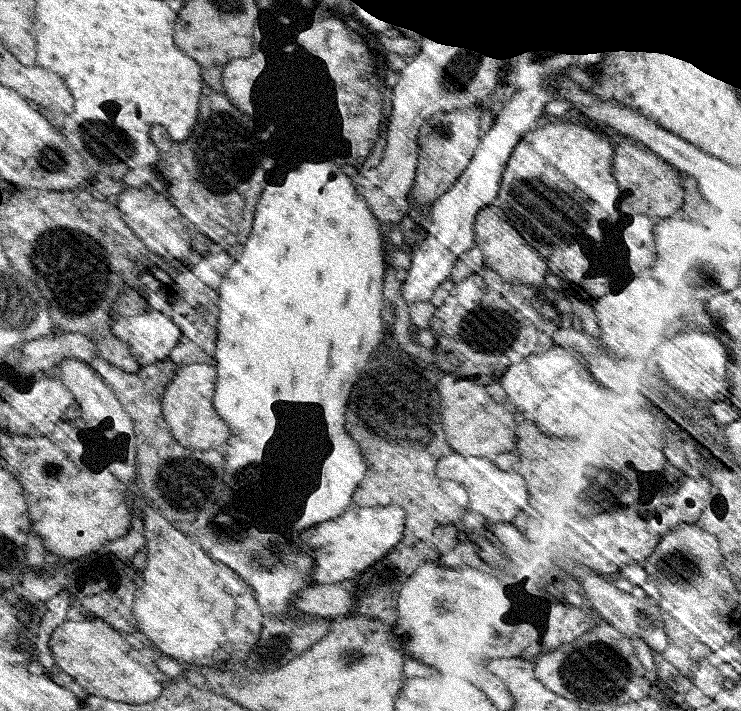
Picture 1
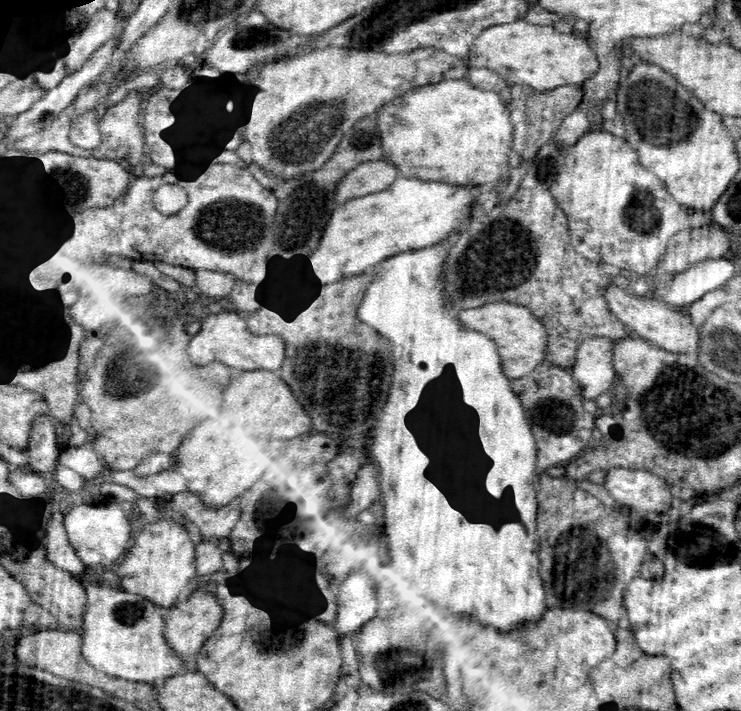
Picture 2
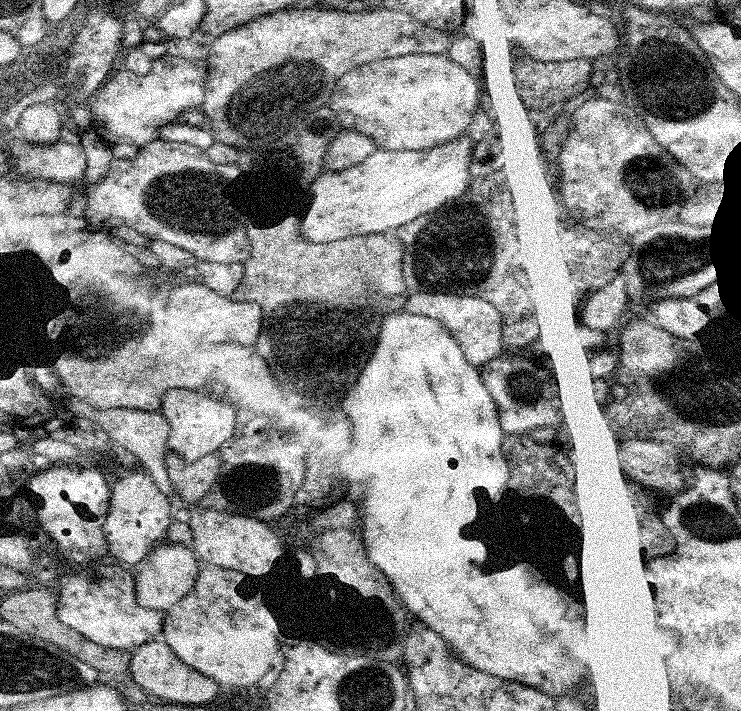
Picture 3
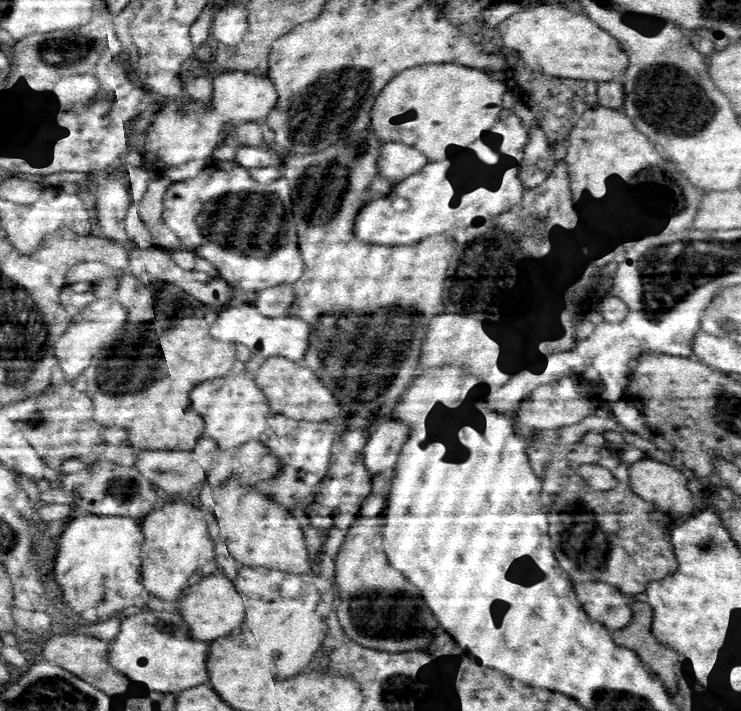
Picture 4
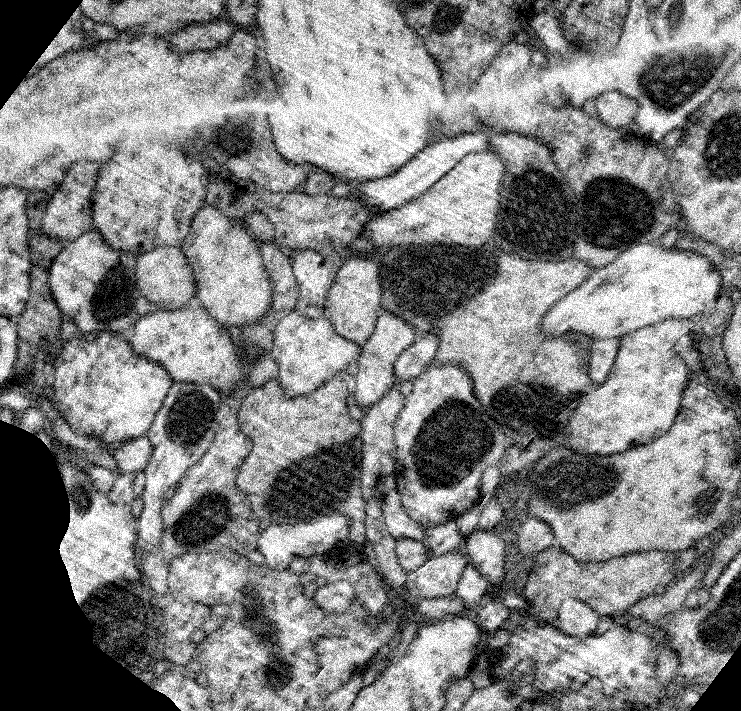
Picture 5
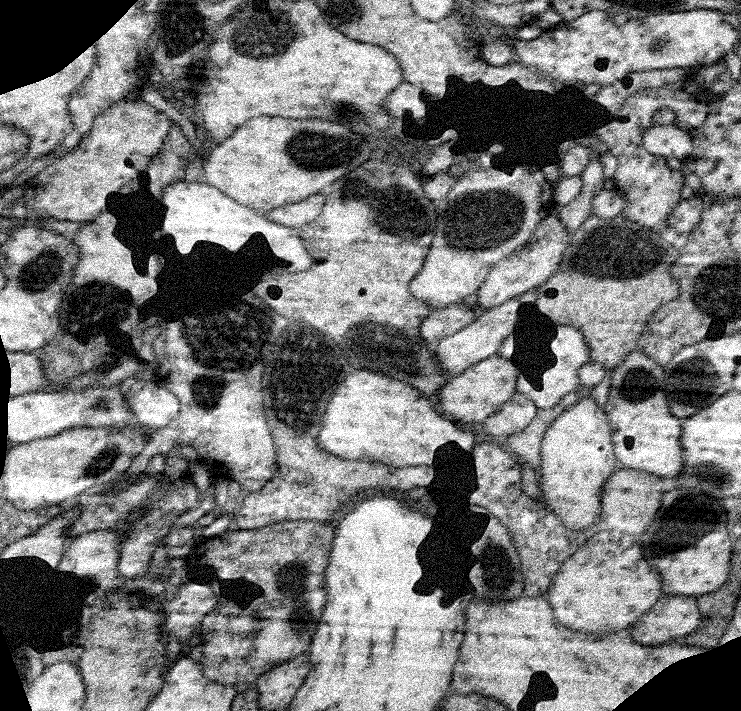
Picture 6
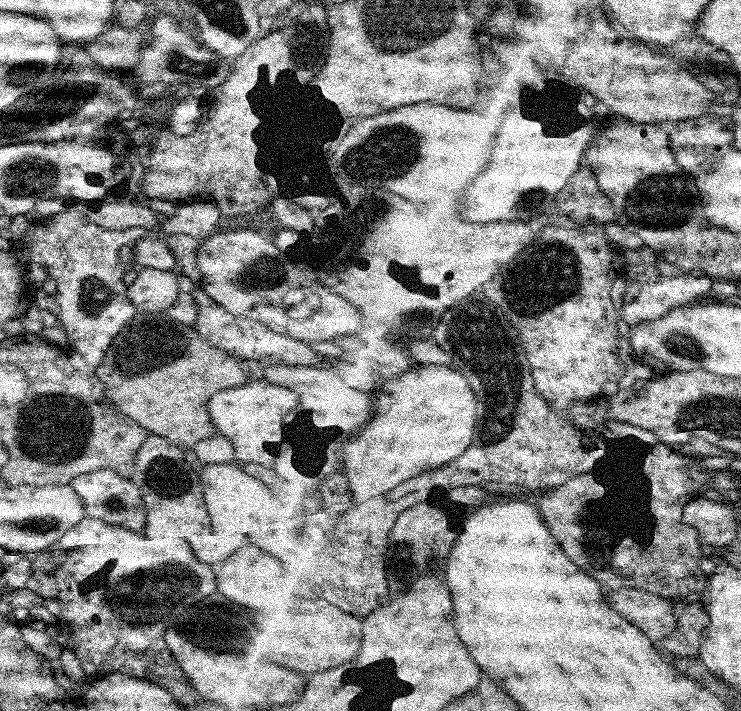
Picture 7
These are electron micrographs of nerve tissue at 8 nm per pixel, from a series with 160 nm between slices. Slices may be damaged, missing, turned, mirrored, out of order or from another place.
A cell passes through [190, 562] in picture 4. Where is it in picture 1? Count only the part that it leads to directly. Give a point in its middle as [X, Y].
[639, 318]

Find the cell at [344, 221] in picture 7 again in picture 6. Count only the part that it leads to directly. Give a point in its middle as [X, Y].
[375, 228]

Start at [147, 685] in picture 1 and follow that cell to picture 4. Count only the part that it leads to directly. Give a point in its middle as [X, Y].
[553, 41]

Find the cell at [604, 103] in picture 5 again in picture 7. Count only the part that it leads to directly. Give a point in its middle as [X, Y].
[654, 300]

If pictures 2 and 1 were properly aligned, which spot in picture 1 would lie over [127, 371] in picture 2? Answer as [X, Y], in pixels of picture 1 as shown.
[604, 500]

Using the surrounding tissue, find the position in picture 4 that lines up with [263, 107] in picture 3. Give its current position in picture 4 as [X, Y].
[311, 120]

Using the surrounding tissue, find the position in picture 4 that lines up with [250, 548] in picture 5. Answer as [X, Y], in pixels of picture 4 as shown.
[59, 363]

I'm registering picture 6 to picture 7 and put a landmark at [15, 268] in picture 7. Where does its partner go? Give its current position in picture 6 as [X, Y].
[705, 131]

